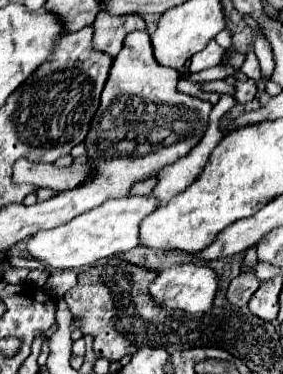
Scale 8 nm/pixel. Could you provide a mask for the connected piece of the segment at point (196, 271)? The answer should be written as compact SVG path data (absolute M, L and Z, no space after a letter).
M183 263L183 265L171 265L169 269L161 271L157 279L151 283L149 293L155 299L155 303L167 309L181 309L185 313L205 313L213 307L217 289L219 289L219 275L215 269L199 263Z

